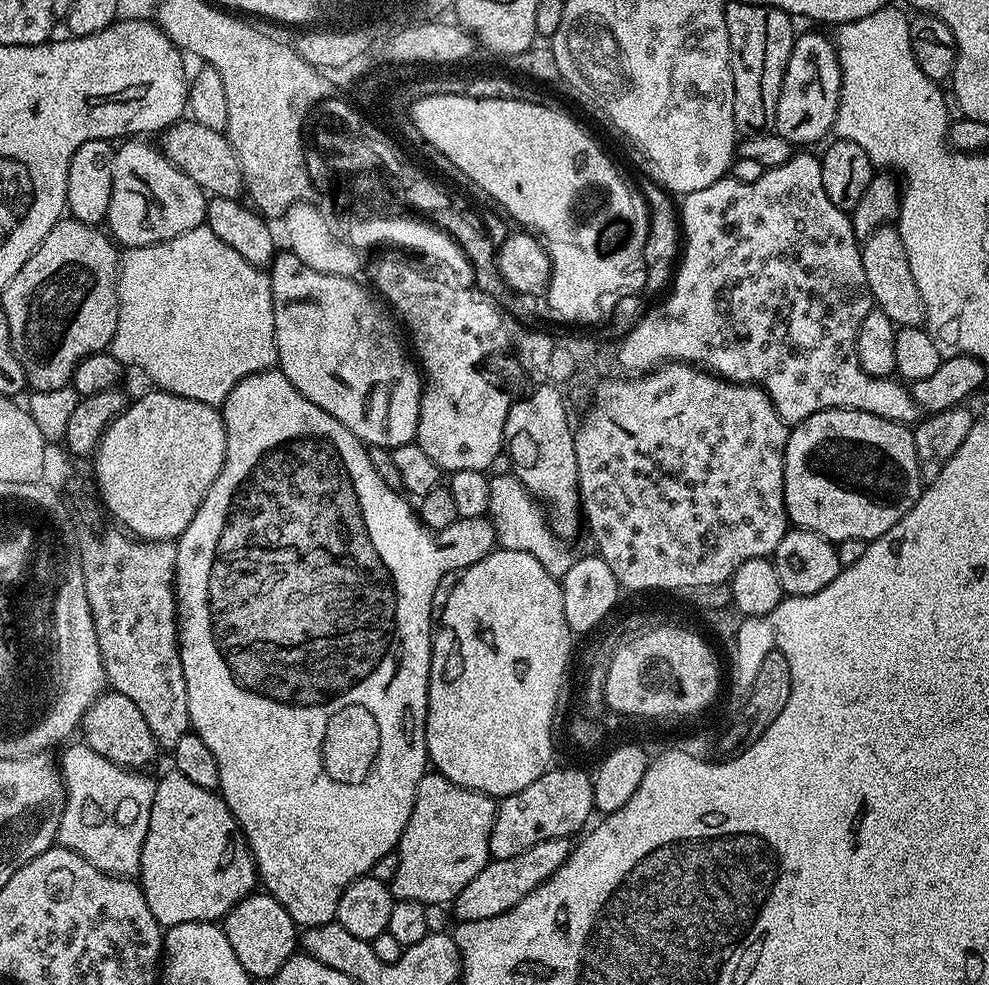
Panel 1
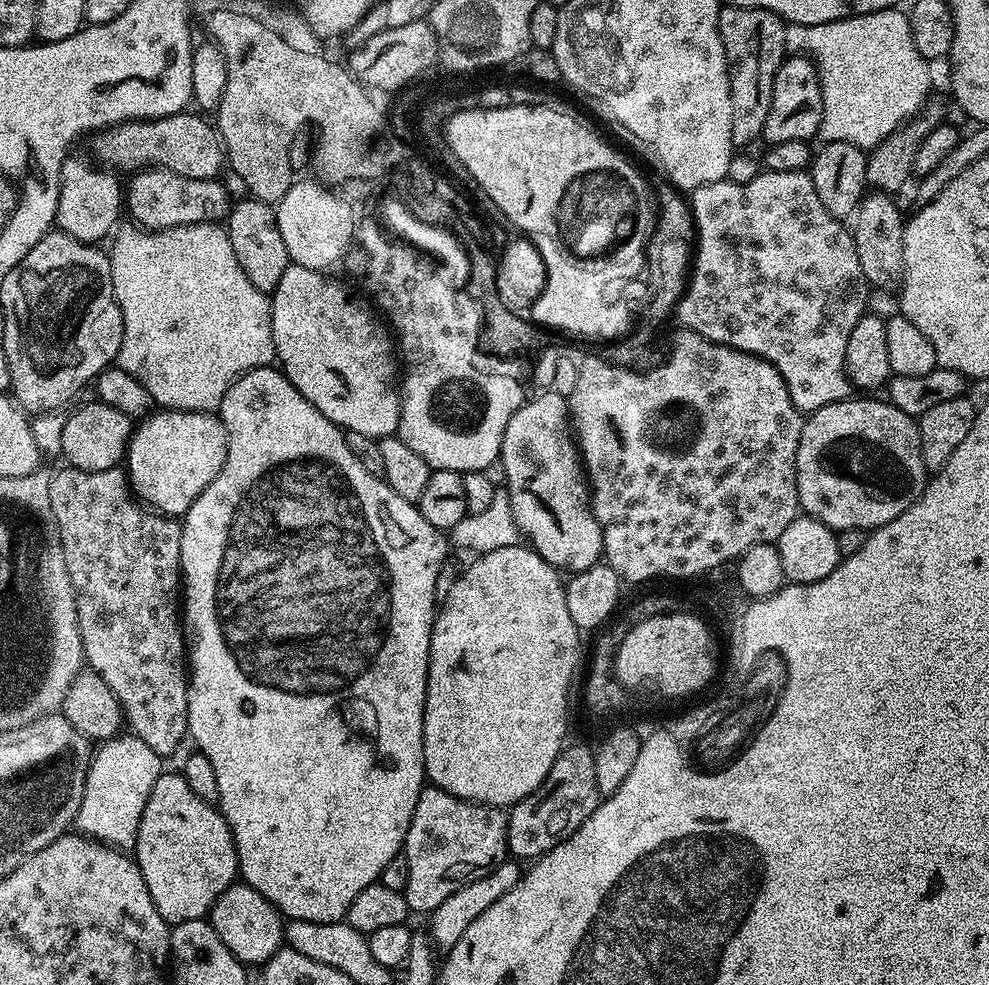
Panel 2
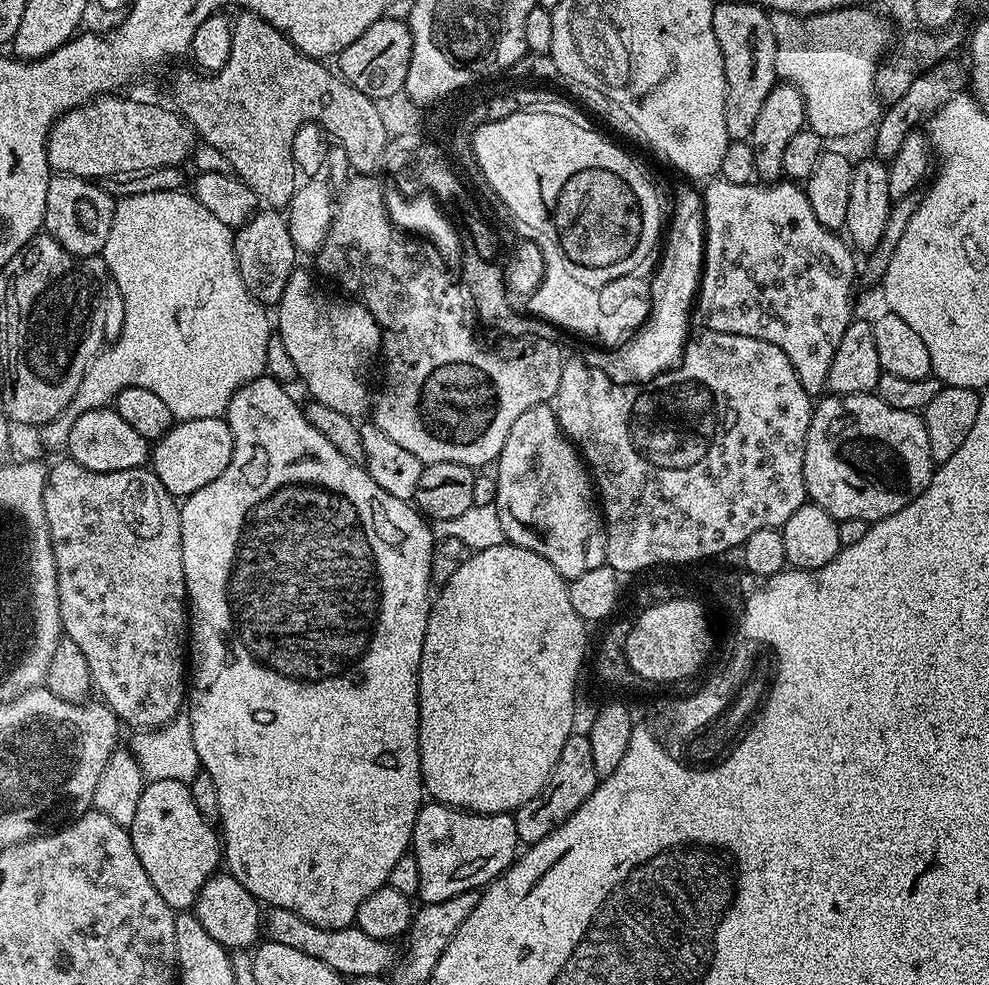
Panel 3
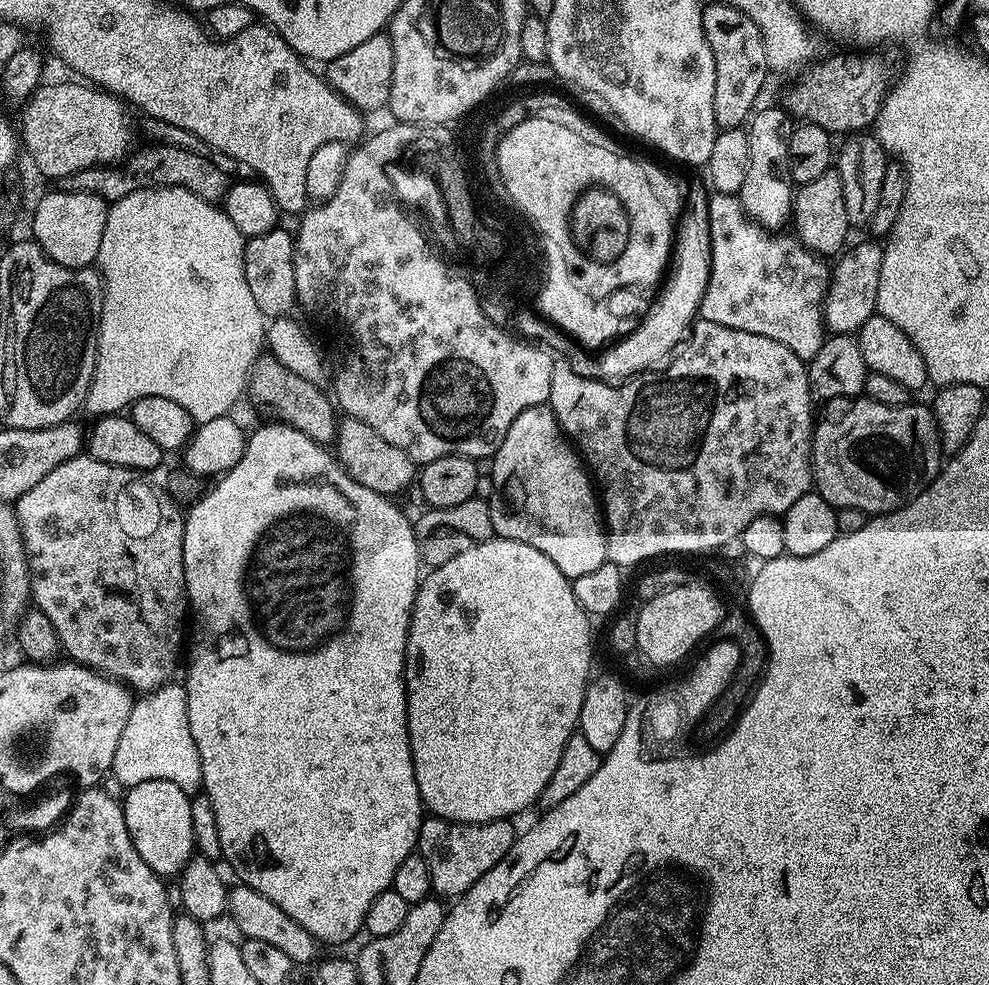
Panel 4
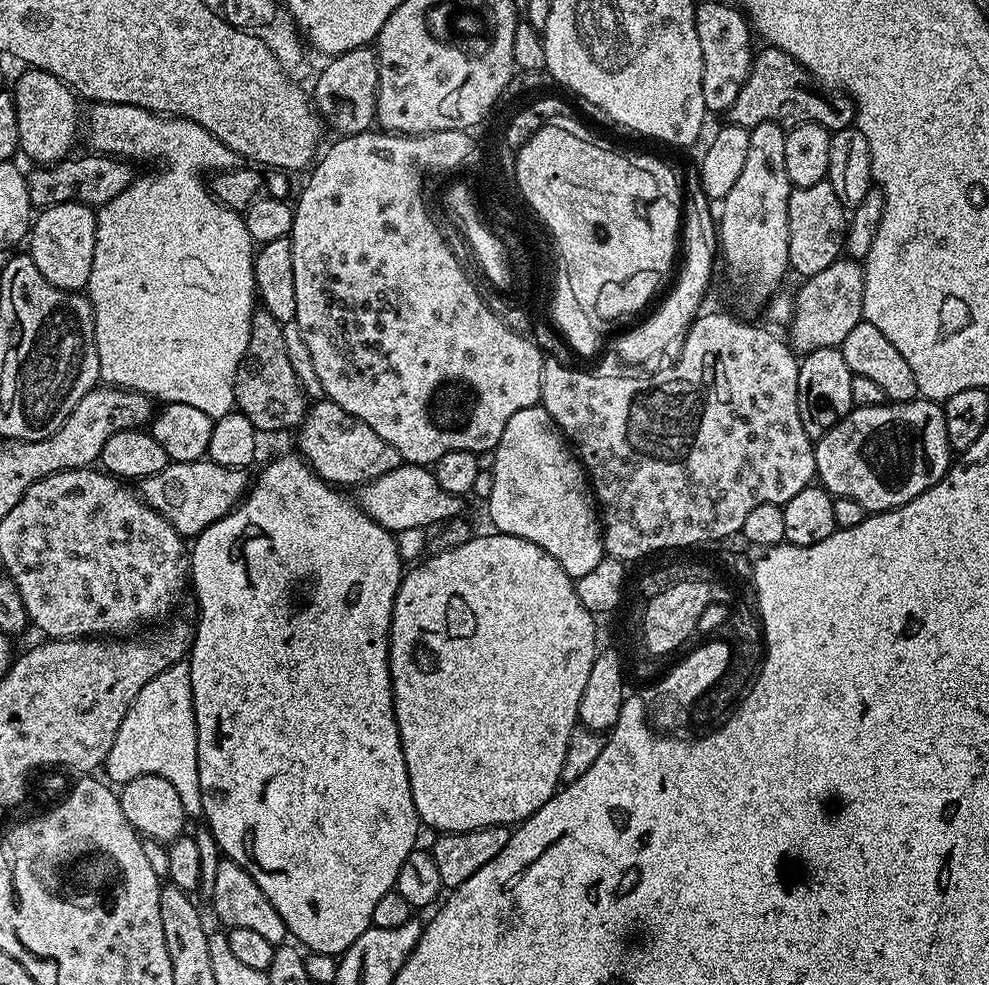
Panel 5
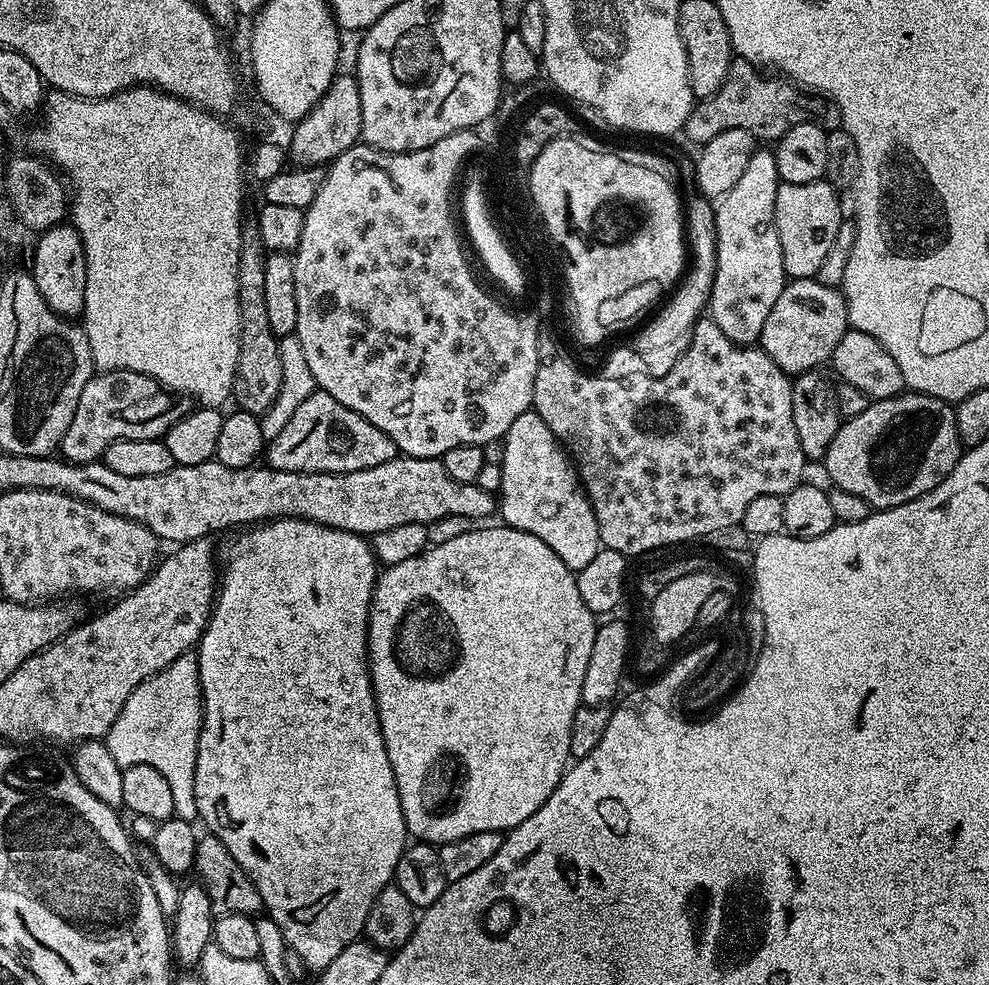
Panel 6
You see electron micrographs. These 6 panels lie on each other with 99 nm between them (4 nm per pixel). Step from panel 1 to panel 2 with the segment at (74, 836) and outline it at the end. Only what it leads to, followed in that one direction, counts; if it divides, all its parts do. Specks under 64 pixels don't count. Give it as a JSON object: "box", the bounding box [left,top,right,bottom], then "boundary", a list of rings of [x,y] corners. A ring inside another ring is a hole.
{"box":[75,734,165,850],"boundary":[[[121,734],[103,741],[100,748],[91,753],[88,773],[82,794],[82,806],[78,806],[75,827],[92,840],[117,850],[132,850],[138,838],[138,822],[142,822],[142,810],[146,810],[146,798],[154,790],[165,761],[142,738]]]}

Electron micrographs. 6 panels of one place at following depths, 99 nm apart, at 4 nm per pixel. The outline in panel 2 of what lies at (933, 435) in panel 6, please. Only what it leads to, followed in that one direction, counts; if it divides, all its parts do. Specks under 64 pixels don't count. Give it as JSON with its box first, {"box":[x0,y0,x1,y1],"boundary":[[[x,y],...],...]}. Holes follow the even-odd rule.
{"box":[796,398,930,532],"boundary":[[[857,398],[839,400],[830,406],[822,406],[817,412],[811,413],[811,415],[805,419],[802,438],[798,442],[798,454],[796,455],[796,485],[798,486],[798,498],[800,499],[800,507],[803,515],[814,517],[815,520],[822,522],[826,527],[836,532],[850,530],[851,528],[871,530],[886,526],[894,518],[898,518],[898,514],[905,512],[905,510],[924,493],[924,485],[927,484],[930,479],[930,473],[922,462],[920,426],[913,416],[910,414],[902,414],[902,410],[898,410],[898,406],[889,404],[887,399],[884,398],[880,398],[880,400],[856,399]]]}

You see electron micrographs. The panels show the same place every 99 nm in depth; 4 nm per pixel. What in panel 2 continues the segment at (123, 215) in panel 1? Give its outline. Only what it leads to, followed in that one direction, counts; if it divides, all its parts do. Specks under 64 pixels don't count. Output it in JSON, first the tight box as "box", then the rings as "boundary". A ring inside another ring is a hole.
{"box":[126,168,230,232],"boundary":[[[145,168],[137,171],[126,184],[126,212],[139,227],[161,232],[174,226],[220,222],[228,215],[230,199],[219,179],[182,178],[165,168]]]}

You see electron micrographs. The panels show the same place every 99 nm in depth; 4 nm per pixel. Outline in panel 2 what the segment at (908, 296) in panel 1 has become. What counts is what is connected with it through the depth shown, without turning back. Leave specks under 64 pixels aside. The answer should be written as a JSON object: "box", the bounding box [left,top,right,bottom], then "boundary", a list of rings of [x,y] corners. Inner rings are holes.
{"box":[851,190,905,289],"boundary":[[[872,190],[860,201],[860,207],[854,213],[856,228],[851,229],[852,241],[858,250],[858,262],[862,266],[862,274],[873,289],[892,288],[904,279],[904,245],[905,217],[900,217],[900,208],[893,197],[883,191]]]}

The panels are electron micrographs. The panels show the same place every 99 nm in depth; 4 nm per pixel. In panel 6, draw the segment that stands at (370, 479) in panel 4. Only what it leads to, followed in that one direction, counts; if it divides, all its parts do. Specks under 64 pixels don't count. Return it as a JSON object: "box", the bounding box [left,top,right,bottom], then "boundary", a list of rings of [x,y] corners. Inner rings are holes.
{"box":[266,390,397,472],"boundary":[[[319,390],[312,392],[310,398],[294,410],[290,422],[282,426],[282,434],[266,444],[267,467],[287,472],[370,470],[370,466],[382,466],[382,462],[390,462],[397,455],[396,443],[382,434],[374,422],[362,418],[362,414],[350,410],[350,406],[342,406],[338,398],[330,398],[330,394]]]}

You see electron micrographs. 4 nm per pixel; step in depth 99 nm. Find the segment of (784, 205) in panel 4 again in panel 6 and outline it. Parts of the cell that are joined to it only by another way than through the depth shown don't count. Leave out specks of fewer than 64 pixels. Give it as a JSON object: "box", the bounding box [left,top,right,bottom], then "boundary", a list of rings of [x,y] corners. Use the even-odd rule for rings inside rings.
{"box":[707,150,786,346],"boundary":[[[757,150],[742,178],[715,205],[716,277],[707,311],[732,344],[752,346],[759,341],[762,325],[786,283],[782,242],[778,242],[774,222],[774,202],[780,183],[775,151]]]}

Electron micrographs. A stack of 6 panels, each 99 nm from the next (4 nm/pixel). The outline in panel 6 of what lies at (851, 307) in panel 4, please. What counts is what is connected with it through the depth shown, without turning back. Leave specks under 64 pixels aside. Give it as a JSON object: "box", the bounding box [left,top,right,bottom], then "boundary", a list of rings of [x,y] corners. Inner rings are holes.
{"box":[758,278,849,374],"boundary":[[[817,278],[789,279],[782,294],[778,294],[778,302],[774,302],[774,310],[770,310],[762,325],[758,344],[770,359],[778,362],[782,371],[789,374],[810,372],[831,361],[838,338],[842,338],[849,327],[844,293],[839,287],[824,285]]]}

